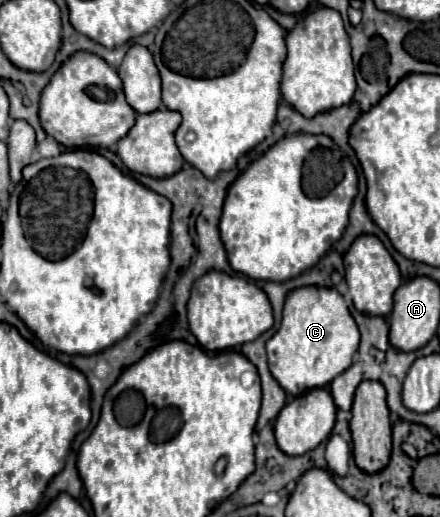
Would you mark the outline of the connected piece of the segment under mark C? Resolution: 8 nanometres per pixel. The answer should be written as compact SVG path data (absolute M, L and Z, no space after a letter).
M320 286L296 288L286 296L278 332L266 342L270 372L292 396L300 396L312 388L326 388L352 364L358 342L358 326L338 290Z

